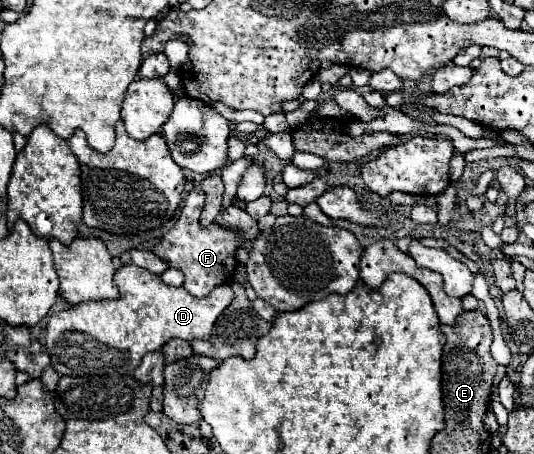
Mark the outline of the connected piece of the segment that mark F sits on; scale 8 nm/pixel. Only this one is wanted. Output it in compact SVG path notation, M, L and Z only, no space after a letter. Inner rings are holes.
M194 188L186 196L186 202L184 202L182 210L178 212L178 218L176 218L172 230L166 232L160 246L154 248L154 254L158 254L162 260L166 260L172 268L178 268L184 272L184 276L186 276L184 288L200 298L210 294L214 286L222 284L222 280L224 282L230 280L234 266L236 266L234 252L238 248L238 238L234 232L222 230L218 224L210 224L208 228L202 228L198 224L198 216L202 212L204 198L206 198L204 192Z

